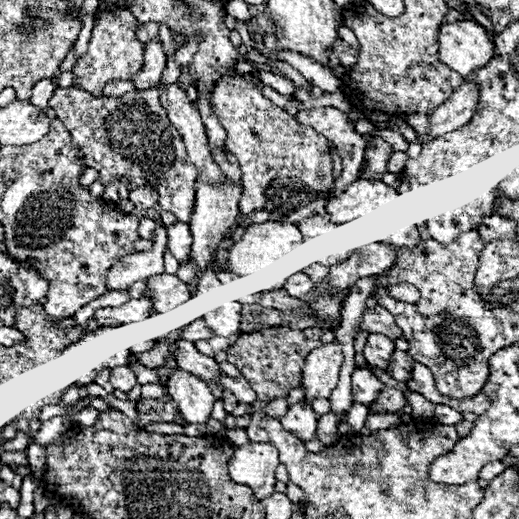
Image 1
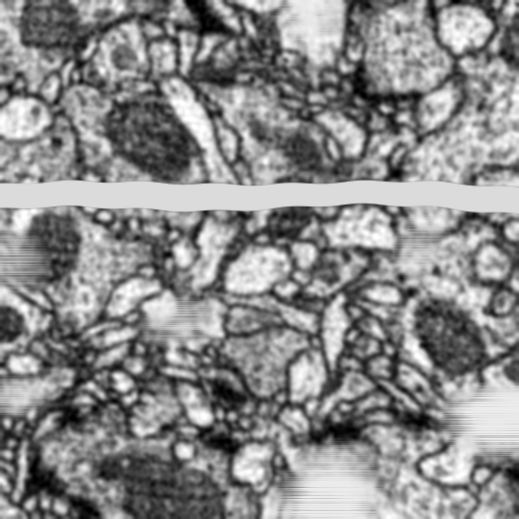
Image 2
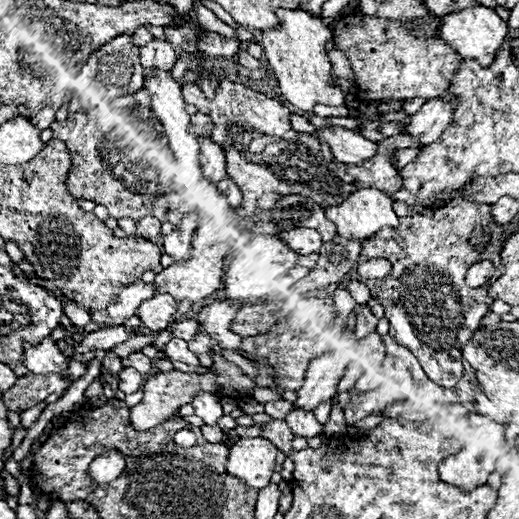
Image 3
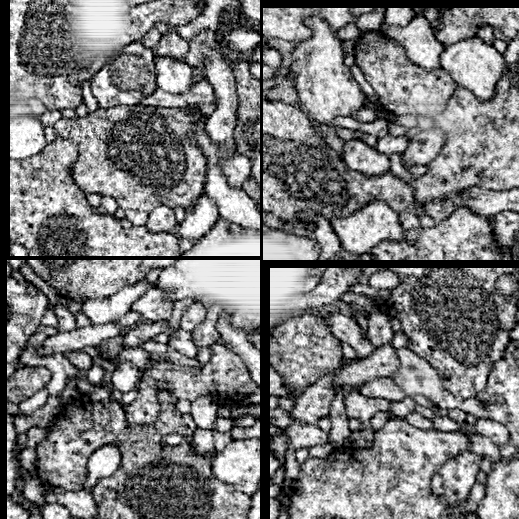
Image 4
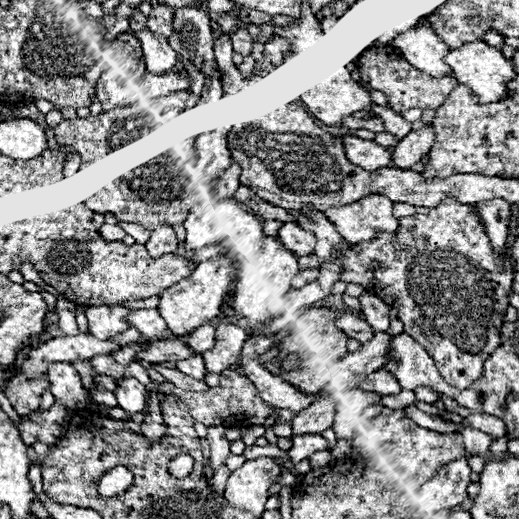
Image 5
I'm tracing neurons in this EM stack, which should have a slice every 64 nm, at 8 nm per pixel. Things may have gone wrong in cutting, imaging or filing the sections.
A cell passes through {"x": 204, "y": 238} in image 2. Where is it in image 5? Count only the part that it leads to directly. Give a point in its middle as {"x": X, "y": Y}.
{"x": 197, "y": 301}

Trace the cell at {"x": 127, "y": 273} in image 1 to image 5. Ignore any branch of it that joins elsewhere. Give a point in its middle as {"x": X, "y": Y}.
{"x": 103, "y": 322}

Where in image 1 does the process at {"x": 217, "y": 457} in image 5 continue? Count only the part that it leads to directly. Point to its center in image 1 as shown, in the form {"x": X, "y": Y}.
{"x": 191, "y": 394}

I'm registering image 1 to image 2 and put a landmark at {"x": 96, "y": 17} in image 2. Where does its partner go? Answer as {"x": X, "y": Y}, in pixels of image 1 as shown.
{"x": 85, "y": 25}

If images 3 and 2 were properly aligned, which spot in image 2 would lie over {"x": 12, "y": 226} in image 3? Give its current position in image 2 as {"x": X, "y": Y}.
{"x": 6, "y": 231}

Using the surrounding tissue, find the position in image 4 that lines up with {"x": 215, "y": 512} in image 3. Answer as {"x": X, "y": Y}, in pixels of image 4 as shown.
{"x": 204, "y": 514}

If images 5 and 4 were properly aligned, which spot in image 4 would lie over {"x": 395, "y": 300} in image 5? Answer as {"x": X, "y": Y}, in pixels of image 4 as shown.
{"x": 397, "y": 314}

